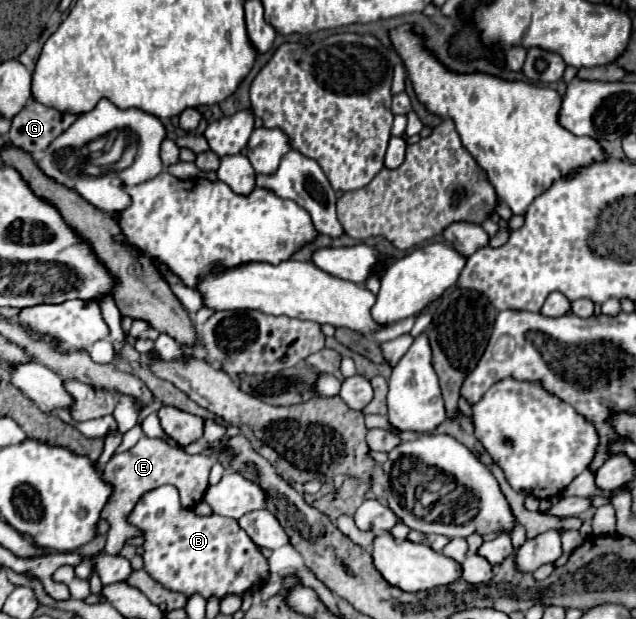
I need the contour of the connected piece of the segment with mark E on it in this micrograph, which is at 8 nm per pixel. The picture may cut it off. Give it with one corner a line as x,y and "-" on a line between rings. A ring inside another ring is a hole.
139,440
131,450
113,454
101,474
101,478
105,478
109,486
113,486
113,498
109,498
109,506
105,506
105,510
101,512
101,516
111,524
111,530
107,532
105,552
117,556
127,538
141,534
135,526
125,520
125,516
133,510
133,506
145,492
163,484
173,484
179,490
181,504
185,508
193,508
195,504
199,504
205,488
209,486
207,480
213,464
213,459
204,454
188,454
180,448
165,444
163,440

